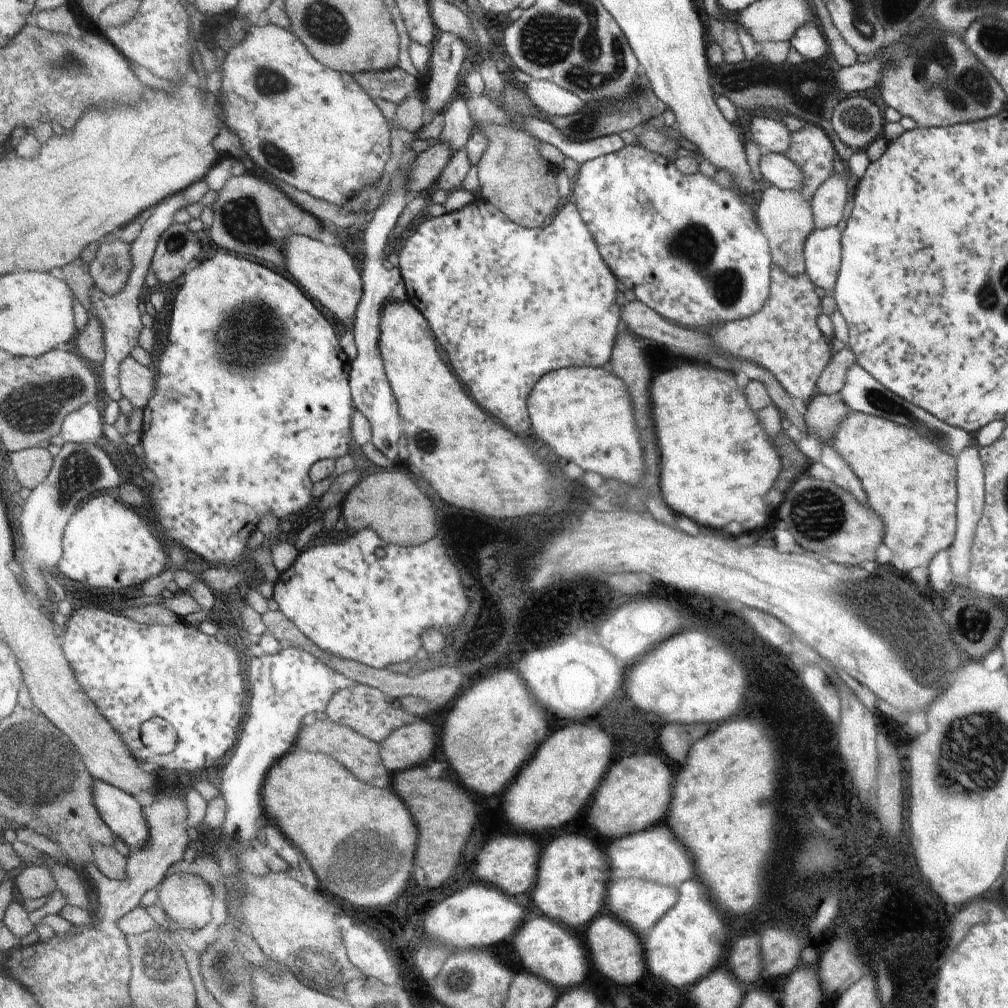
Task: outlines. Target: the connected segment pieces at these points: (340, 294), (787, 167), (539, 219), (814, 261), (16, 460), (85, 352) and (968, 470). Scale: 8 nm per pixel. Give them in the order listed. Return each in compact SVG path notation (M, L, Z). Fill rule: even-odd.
M298 234L286 240L285 253L289 263L287 269L304 287L305 292L339 317L344 329L355 328L359 307L365 294L362 272L356 260L346 250L342 250L340 245Z
M763 151L759 167L764 185L772 185L784 191L800 191L804 188L802 170L792 160L788 160L784 153Z
M478 124L478 132L484 132L490 140L488 154L479 162L479 180L484 199L492 202L518 224L526 228L544 226L546 218L557 214L562 204L558 188L561 169L540 154L540 141L530 132L522 132L514 126L502 124Z
M836 226L814 229L804 244L805 273L828 294L835 292L835 282L842 260L841 235Z
M31 448L9 454L9 464L13 466L20 484L32 491L47 482L55 467L56 459L52 449Z
M92 316L88 326L79 332L74 349L90 363L100 362L100 364L104 364L106 362L107 348L104 324L98 316Z
M968 446L955 458L957 462L957 508L956 518L958 518L954 542L948 548L950 554L950 566L952 574L956 578L956 585L960 585L959 578L968 574L970 570L970 548L974 542L974 534L978 528L978 522L982 518L982 509L985 505L985 476L981 463L979 448ZM962 576L962 577L961 577Z

